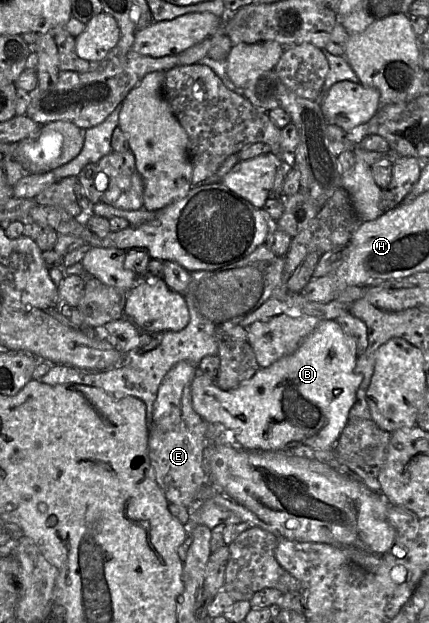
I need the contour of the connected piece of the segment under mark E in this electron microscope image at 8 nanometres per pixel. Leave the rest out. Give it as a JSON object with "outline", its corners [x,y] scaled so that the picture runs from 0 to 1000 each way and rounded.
{"outline":[[[422,579],[406,586],[375,613],[359,645],[357,671],[347,693],[345,730],[364,774],[396,806],[441,814],[464,801],[464,788],[483,775],[476,721],[483,717],[483,677],[450,655],[443,620],[462,589]]]}

